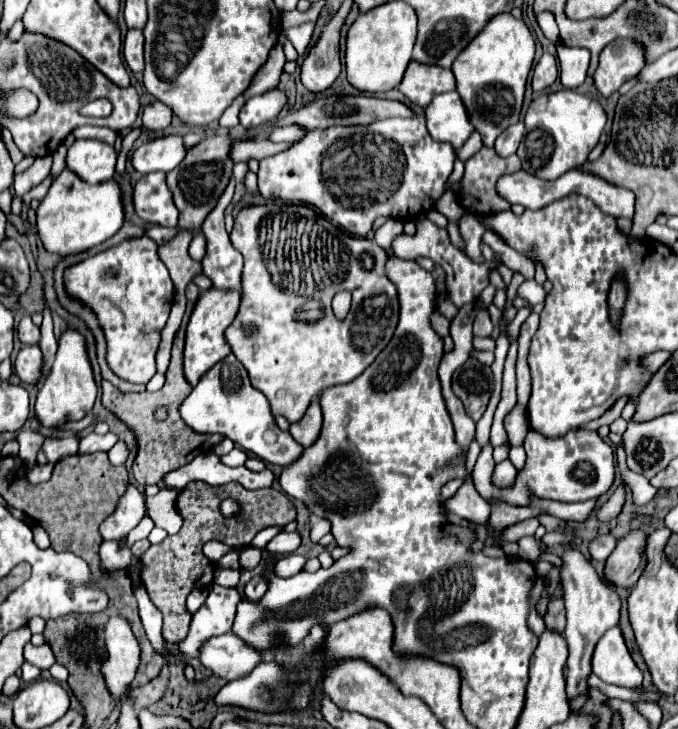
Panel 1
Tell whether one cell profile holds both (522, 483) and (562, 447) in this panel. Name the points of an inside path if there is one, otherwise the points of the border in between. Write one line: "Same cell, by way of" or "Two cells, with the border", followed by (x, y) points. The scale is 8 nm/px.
Same cell, by way of (559, 455)

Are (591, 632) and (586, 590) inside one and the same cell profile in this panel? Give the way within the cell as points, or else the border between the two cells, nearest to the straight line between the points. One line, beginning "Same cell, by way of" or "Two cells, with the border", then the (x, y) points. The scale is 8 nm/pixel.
Same cell, by way of (584, 611)

